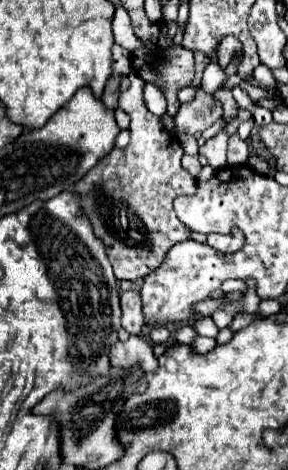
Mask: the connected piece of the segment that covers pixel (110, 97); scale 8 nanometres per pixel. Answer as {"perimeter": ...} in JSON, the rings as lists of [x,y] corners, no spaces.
{"perimeter":[[[113,75],[109,81],[107,81],[107,87],[103,91],[103,103],[109,107],[109,109],[117,109],[117,99],[119,99],[119,75]]]}

